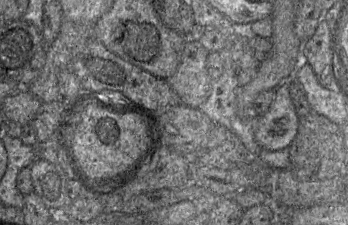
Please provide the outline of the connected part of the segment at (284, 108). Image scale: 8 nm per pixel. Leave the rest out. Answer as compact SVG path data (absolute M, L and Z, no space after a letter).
M290 81L274 90L274 100L268 111L254 117L254 136L260 149L289 148L297 135L299 116L290 97Z

